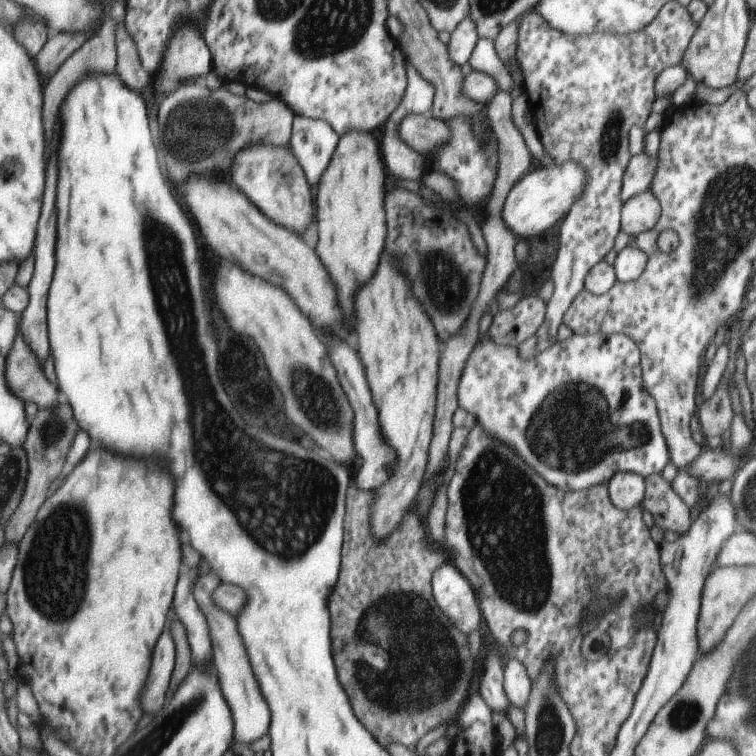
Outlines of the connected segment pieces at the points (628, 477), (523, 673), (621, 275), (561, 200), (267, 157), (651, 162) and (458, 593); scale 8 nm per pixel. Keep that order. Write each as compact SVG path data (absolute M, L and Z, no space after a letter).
M622 471L614 474L613 480L608 482L607 485L613 505L620 510L634 509L636 504L640 504L642 498L645 498L642 475Z
M509 659L504 667L504 692L510 704L523 709L531 693L532 681L527 668L516 659Z
M631 236L628 244L616 256L613 264L615 275L618 281L632 282L636 280L647 265L647 254L642 252Z
M564 162L526 173L511 189L502 208L506 226L522 239L536 236L546 228L554 226L568 210L581 200L586 192L586 170L578 162Z
M250 144L238 154L234 168L230 170L230 178L233 185L246 190L246 196L262 206L260 209L274 222L300 234L308 228L308 224L314 222L314 206L304 172L288 145Z
M644 151L634 155L632 161L626 169L624 176L624 184L622 185L622 202L628 202L629 198L642 194L651 186L651 180L656 174L656 166L658 166L658 157L648 156Z
M452 562L446 563L434 573L433 587L434 598L442 612L462 634L470 636L470 632L480 626L482 614L465 575Z

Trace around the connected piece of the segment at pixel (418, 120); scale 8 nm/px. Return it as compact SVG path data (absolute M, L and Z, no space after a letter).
M426 116L402 118L402 122L398 126L398 136L402 136L402 140L420 154L430 152L430 150L434 152L452 138L447 124L432 116L430 118L426 118Z

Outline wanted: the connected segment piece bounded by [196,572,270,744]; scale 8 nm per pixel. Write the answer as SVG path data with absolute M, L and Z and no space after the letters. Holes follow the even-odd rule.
M214 573L202 574L198 576L196 582L196 598L198 606L202 608L202 612L208 616L208 624L210 624L210 636L212 636L212 648L214 648L214 666L216 666L216 674L220 680L222 691L225 698L229 702L229 706L233 712L233 718L236 720L236 734L238 743L252 743L258 738L262 738L264 734L268 734L268 726L270 726L270 712L268 706L264 702L264 698L260 696L258 684L254 680L254 674L250 670L248 658L246 658L246 650L242 644L242 638L236 630L236 622L230 614L220 612L214 602L212 602L212 592L218 586L218 578ZM208 600L208 604L204 604Z

